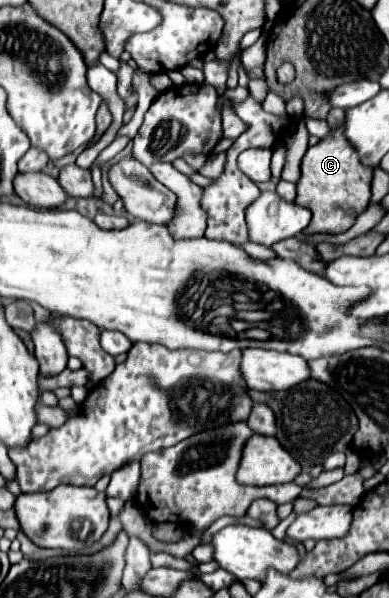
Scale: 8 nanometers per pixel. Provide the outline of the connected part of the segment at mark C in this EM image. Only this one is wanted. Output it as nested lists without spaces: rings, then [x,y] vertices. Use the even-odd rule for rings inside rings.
[[[338,128],[334,134],[328,134],[316,146],[308,148],[302,160],[302,178],[298,182],[298,196],[294,202],[312,212],[312,220],[302,232],[304,236],[342,234],[354,224],[354,218],[362,214],[370,204],[372,168],[360,162],[358,152],[350,146],[342,132],[344,128]]]

